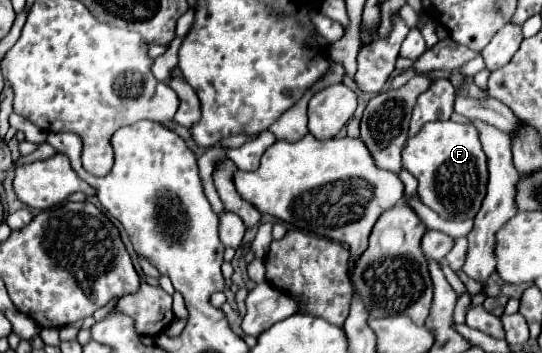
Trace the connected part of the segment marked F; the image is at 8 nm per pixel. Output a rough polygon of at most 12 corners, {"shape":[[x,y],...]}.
{"shape":[[431,121],[403,167],[447,221],[473,219],[487,159],[475,125]]}

